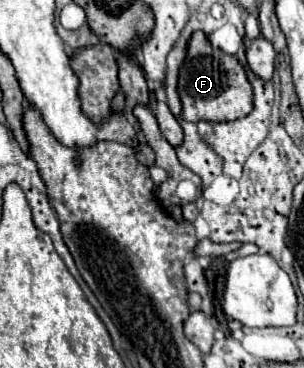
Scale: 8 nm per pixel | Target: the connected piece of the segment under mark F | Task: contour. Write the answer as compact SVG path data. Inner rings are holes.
M203 31L193 33L187 59L179 71L179 95L183 101L183 119L185 121L235 121L243 115L249 115L253 109L253 87L245 75L245 69L239 61L215 49Z

